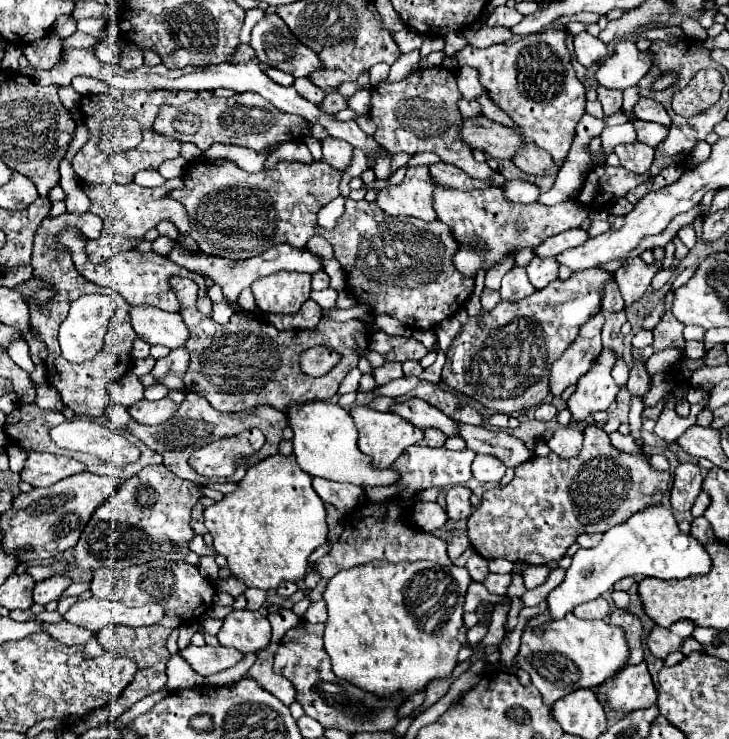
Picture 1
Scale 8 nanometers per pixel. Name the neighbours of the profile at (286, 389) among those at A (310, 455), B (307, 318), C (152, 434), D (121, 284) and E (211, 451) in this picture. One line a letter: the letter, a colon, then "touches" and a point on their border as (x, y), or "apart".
A: touches (304, 402)
B: touches (292, 328)
C: touches (233, 412)
D: touches (174, 292)
E: apart

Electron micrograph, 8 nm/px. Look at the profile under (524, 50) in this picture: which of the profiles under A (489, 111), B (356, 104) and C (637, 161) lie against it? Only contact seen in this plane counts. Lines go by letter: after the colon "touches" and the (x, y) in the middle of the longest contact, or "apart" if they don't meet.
A: touches (504, 111)
B: apart
C: apart

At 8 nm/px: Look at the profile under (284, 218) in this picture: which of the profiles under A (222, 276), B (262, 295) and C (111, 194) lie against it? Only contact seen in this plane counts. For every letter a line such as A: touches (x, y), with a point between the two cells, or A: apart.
A: touches (252, 256)
B: apart
C: touches (183, 206)

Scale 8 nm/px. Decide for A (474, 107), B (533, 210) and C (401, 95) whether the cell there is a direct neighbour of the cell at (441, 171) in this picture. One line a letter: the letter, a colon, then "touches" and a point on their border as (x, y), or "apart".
A: apart
B: touches (461, 190)
C: touches (466, 173)

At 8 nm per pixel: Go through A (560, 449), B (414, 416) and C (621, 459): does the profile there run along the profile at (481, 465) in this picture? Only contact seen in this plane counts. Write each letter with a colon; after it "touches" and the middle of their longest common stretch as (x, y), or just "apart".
A: apart
B: apart
C: touches (491, 485)

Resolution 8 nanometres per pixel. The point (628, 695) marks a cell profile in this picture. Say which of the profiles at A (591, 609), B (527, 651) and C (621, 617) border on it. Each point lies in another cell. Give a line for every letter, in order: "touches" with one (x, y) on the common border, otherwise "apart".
A: apart
B: touches (613, 673)
C: touches (637, 663)

